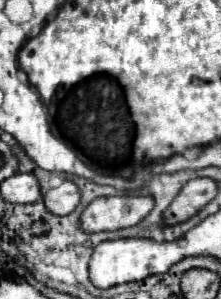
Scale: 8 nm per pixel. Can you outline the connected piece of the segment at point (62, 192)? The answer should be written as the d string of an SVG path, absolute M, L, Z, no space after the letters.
M64 180L58 188L52 188L44 194L44 204L56 216L66 216L80 204L80 188L74 182Z

